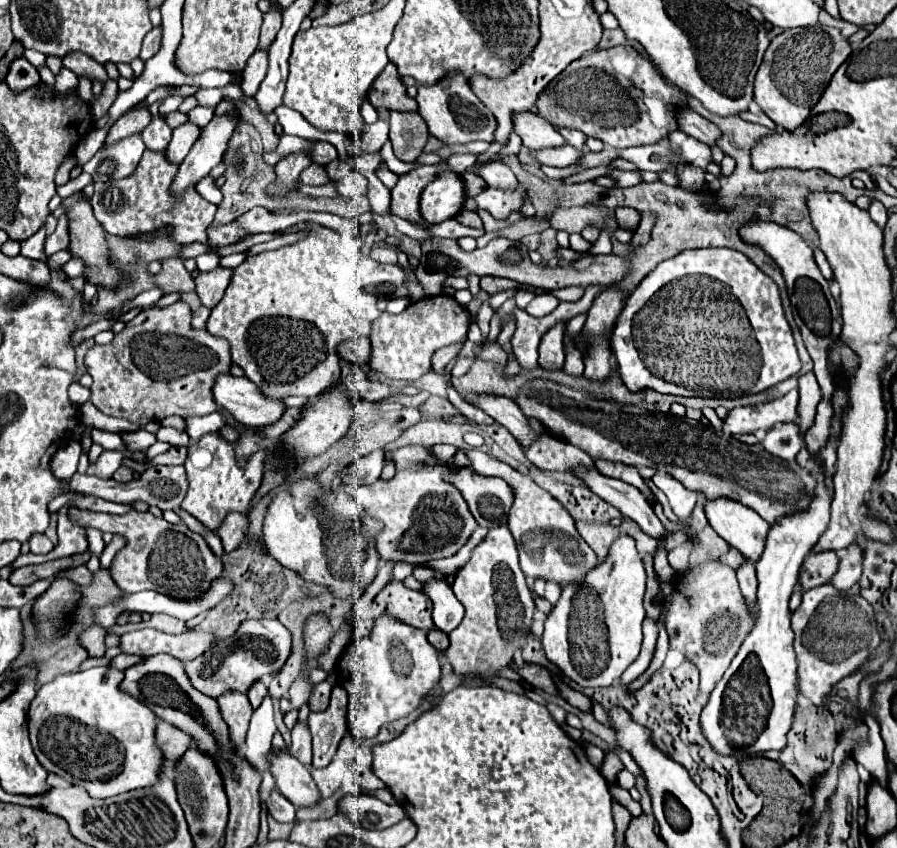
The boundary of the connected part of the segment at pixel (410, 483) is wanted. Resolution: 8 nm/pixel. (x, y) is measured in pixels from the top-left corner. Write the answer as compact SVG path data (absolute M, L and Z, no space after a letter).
M419 465L417 469L397 471L391 481L377 479L363 487L349 487L343 481L335 481L331 493L355 497L363 505L365 515L381 519L383 529L377 533L377 553L383 561L417 565L455 555L477 529L477 521L473 519L461 491L445 479L453 473L453 467L447 465Z

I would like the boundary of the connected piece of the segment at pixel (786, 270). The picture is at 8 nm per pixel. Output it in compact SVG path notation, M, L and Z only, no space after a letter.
M749 219L745 223L741 223L739 227L739 237L749 243L749 245L757 245L761 247L783 271L783 279L787 283L787 291L793 293L793 287L795 287L795 281L801 279L801 277L809 277L813 281L817 281L821 287L823 287L823 293L829 295L829 285L827 285L827 279L821 275L815 259L813 259L813 249L791 229L783 227L783 225L777 225L773 221L763 221L763 219Z

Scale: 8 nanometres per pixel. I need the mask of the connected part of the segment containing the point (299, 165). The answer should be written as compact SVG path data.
M299 151L299 153L289 153L285 155L277 165L277 183L273 187L269 187L269 195L279 195L285 189L293 189L297 187L297 177L303 169L307 169L309 165L313 165L313 159L307 151Z

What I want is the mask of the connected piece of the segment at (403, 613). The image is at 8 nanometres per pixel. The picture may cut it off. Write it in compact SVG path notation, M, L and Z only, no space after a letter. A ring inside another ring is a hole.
M391 581L373 599L367 615L363 619L355 621L353 639L365 637L365 633L369 633L373 627L373 619L381 613L389 613L395 619L403 619L403 623L409 623L409 625L425 629L425 631L435 629L433 619L431 619L429 597L423 595L423 591L411 591L403 583Z

